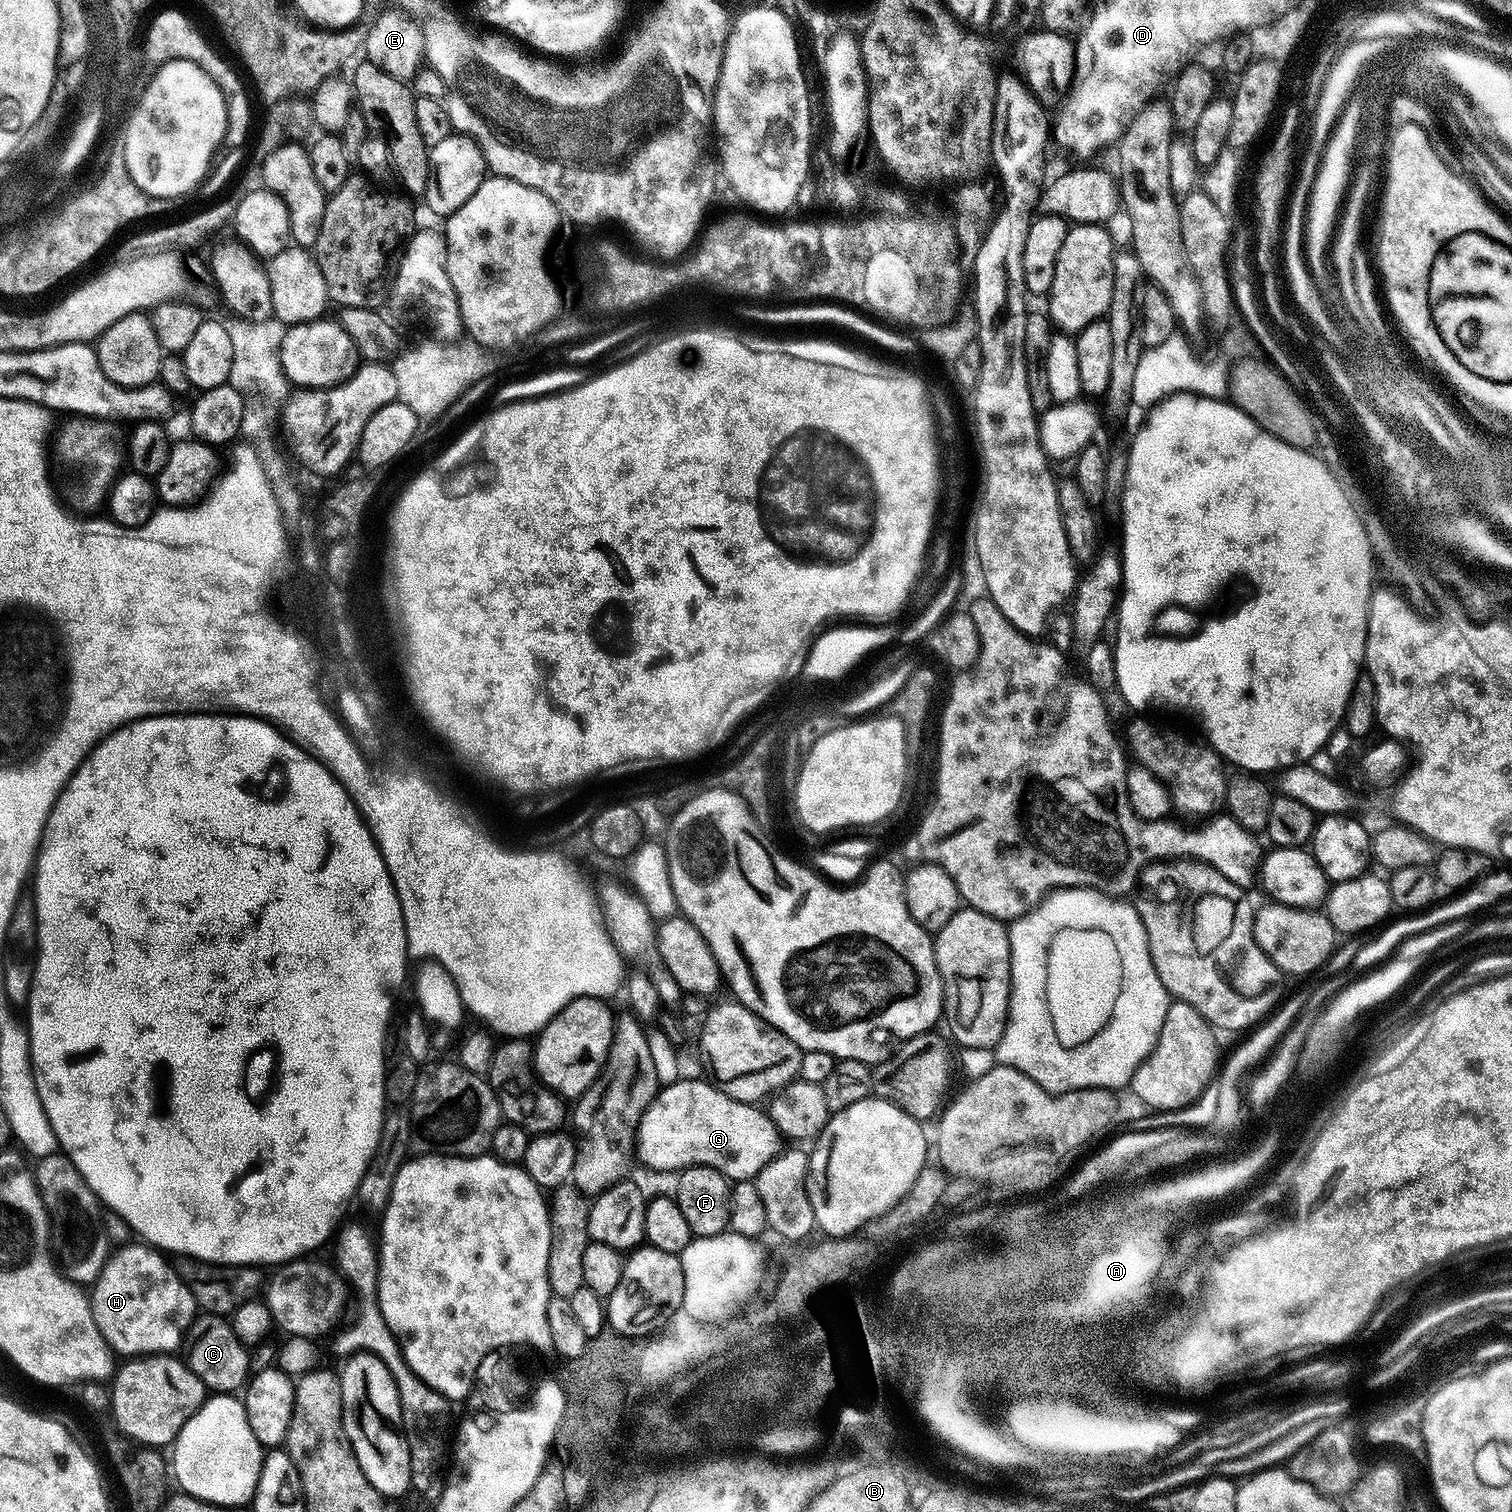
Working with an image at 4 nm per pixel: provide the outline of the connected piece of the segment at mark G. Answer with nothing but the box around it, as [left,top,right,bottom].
[636,1078,782,1181]

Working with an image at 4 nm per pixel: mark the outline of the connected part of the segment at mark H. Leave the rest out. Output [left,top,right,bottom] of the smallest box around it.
[91,1242,197,1358]

